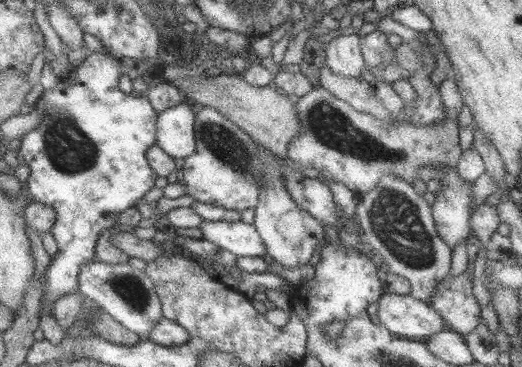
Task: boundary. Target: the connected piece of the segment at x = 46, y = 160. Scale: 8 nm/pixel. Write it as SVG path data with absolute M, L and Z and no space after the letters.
M105 45L104 48L104 51L101 51L101 53L87 54L86 60L75 69L76 83L73 86L69 85L69 83L65 83L65 81L58 80L53 89L44 91L43 95L41 95L41 100L39 100L36 107L43 109L46 113L46 117L42 119L40 125L22 137L21 145L17 148L18 155L25 160L25 164L30 168L30 176L26 183L26 194L31 197L31 201L53 206L53 209L57 212L57 221L52 234L58 241L59 251L55 256L53 256L53 260L47 271L48 276L46 286L46 297L48 298L48 301L51 301L51 312L54 311L55 302L57 302L60 297L79 289L81 266L83 266L84 263L89 263L97 259L97 240L103 231L117 227L119 223L115 224L115 220L113 219L118 215L121 215L123 211L135 207L135 204L133 203L137 203L139 199L144 198L145 193L153 189L157 177L160 177L155 172L152 165L149 164L147 154L151 151L152 147L157 144L157 122L160 114L157 113L155 108L153 108L148 97L133 97L133 95L125 95L125 93L119 89L119 79L121 79L121 75L123 74L123 65L121 65L121 61L119 61L116 56L111 55L111 51L109 51Z

